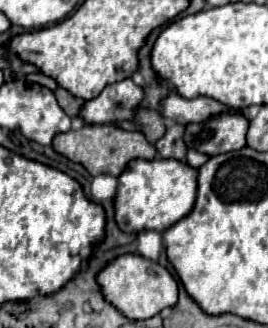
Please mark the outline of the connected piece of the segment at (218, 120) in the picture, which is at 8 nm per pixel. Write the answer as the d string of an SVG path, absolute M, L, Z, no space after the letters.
M217 115L207 123L191 123L185 127L183 141L189 149L205 155L221 155L245 147L249 121L243 115Z

